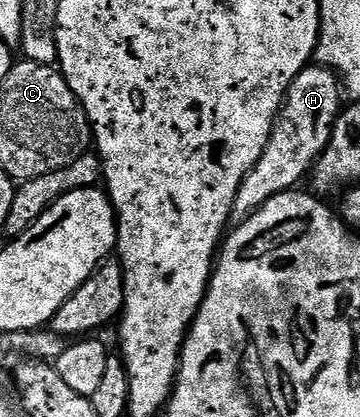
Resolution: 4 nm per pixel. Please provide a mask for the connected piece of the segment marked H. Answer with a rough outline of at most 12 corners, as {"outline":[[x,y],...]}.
{"outline":[[301,71],[266,151],[242,179],[233,222],[295,190],[340,116],[339,77]]}

